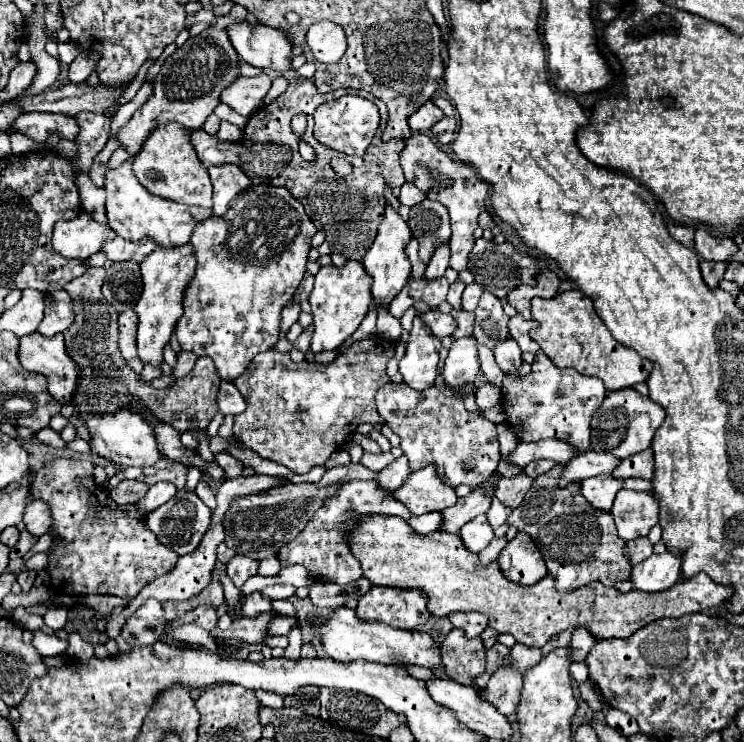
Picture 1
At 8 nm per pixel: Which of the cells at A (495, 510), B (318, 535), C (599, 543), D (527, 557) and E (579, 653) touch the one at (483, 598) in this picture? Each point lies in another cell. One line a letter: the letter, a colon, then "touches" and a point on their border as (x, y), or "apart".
A: apart
B: touches (381, 515)
C: touches (575, 588)
D: touches (516, 582)
E: touches (588, 631)

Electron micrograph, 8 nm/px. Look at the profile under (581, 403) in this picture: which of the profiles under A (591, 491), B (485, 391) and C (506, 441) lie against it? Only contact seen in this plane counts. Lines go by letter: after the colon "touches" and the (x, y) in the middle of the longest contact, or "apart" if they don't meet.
A: apart
B: touches (501, 394)
C: touches (512, 431)

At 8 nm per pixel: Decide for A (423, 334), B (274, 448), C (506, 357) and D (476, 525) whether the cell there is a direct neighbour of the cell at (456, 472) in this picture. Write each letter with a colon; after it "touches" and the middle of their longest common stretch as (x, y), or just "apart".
A: touches (416, 389)
B: touches (375, 402)
C: apart
D: apart

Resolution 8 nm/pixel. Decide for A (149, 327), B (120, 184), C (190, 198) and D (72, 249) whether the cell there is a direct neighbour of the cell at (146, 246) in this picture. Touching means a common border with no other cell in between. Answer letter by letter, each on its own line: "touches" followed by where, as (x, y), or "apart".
A: touches (148, 255)
B: touches (136, 241)
C: apart
D: touches (105, 242)

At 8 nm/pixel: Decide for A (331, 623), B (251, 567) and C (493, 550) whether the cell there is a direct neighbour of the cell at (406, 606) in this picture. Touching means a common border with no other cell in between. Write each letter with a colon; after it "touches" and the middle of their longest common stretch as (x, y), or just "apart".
A: touches (385, 623)
B: apart
C: apart

